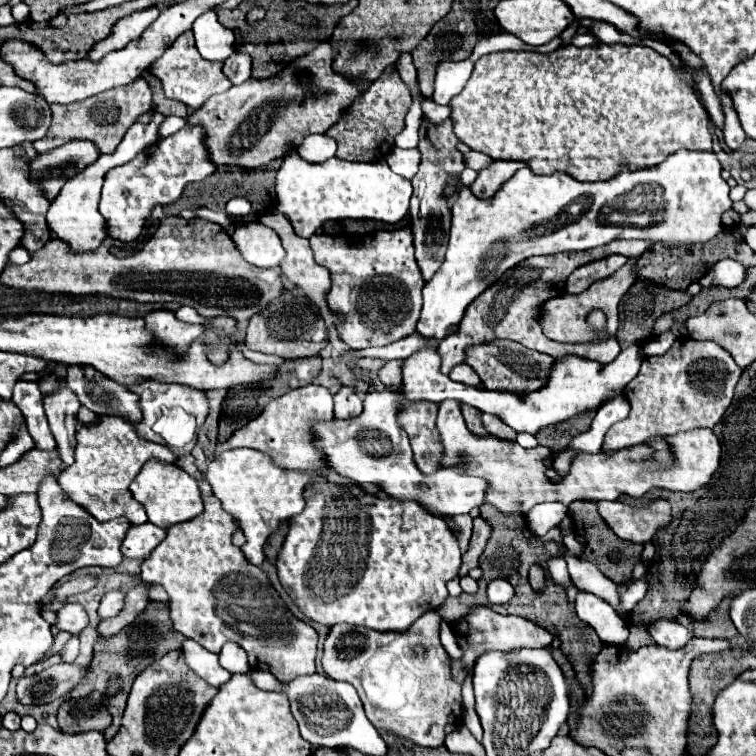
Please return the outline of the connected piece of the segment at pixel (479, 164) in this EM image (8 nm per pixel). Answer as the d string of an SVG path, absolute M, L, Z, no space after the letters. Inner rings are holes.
M473 150L465 154L464 158L465 162L467 162L467 166L477 172L481 171L483 168L486 168L492 160L489 156Z

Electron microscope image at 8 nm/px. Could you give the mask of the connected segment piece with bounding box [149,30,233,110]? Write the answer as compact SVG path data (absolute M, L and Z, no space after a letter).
M185 32L183 36L179 36L171 46L165 48L163 56L159 60L155 60L155 64L151 64L151 74L157 76L163 84L163 90L165 90L165 96L171 98L171 100L179 100L187 106L191 106L193 110L201 108L213 94L219 94L219 92L225 92L229 90L233 84L225 78L225 74L221 72L223 68L223 62L211 62L211 60L205 60L197 46L195 46L195 38L193 38L193 32Z

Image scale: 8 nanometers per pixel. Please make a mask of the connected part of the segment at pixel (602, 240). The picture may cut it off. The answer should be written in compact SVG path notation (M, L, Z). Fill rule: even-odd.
M679 150L667 156L665 162L651 168L637 168L637 170L623 168L619 176L599 182L579 182L573 176L567 176L565 172L539 176L531 172L531 168L521 168L491 198L477 198L473 196L469 187L464 186L459 190L455 204L451 208L453 214L451 238L445 260L441 268L435 272L435 276L423 288L423 310L417 322L417 332L421 336L437 340L439 336L447 336L447 330L453 324L461 322L463 312L473 302L473 298L477 298L491 284L495 284L495 280L499 280L499 276L505 270L517 266L529 256L589 250L595 246L609 244L615 238L643 238L651 242L659 240L669 246L707 242L723 228L721 216L731 206L729 184L721 178L717 156L713 152L691 152L691 150ZM629 206L635 208L631 212L647 216L645 224L639 226L637 222L635 224L619 222L617 212L629 214Z

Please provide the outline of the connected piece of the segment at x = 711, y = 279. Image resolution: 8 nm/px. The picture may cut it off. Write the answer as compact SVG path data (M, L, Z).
M725 258L719 260L719 264L711 266L711 270L699 280L705 288L709 286L725 286L725 288L735 288L745 280L745 266L739 262Z

